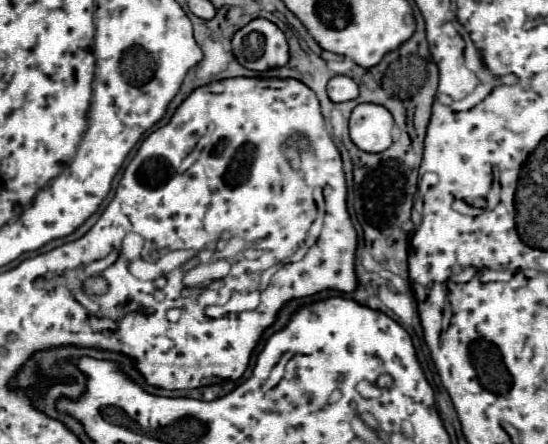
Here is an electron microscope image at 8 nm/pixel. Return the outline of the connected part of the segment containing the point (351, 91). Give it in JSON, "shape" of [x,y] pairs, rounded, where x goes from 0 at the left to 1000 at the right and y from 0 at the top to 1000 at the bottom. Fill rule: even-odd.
{"shape":[[[611,169],[604,173],[600,191],[597,191],[597,209],[604,218],[604,227],[611,232],[626,232],[626,227],[641,227],[651,218],[655,200],[651,200],[651,187],[633,173],[633,169]]]}

